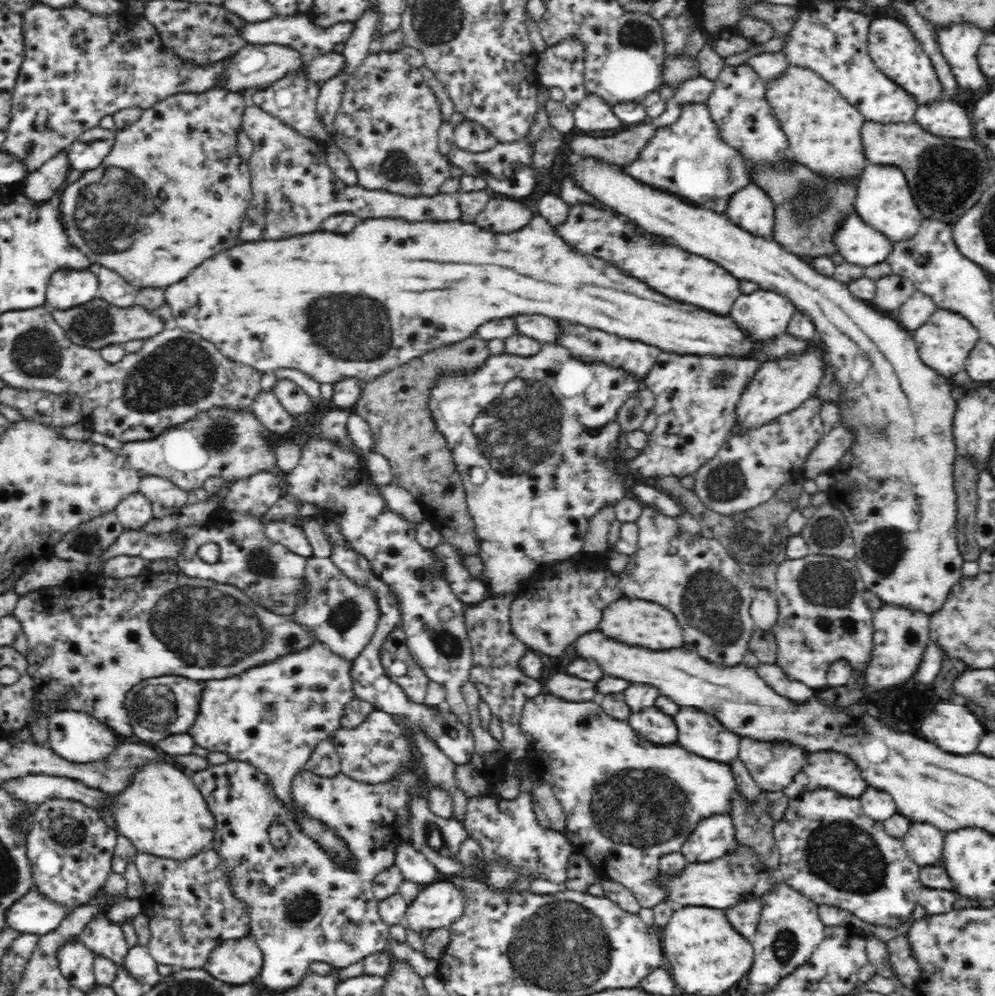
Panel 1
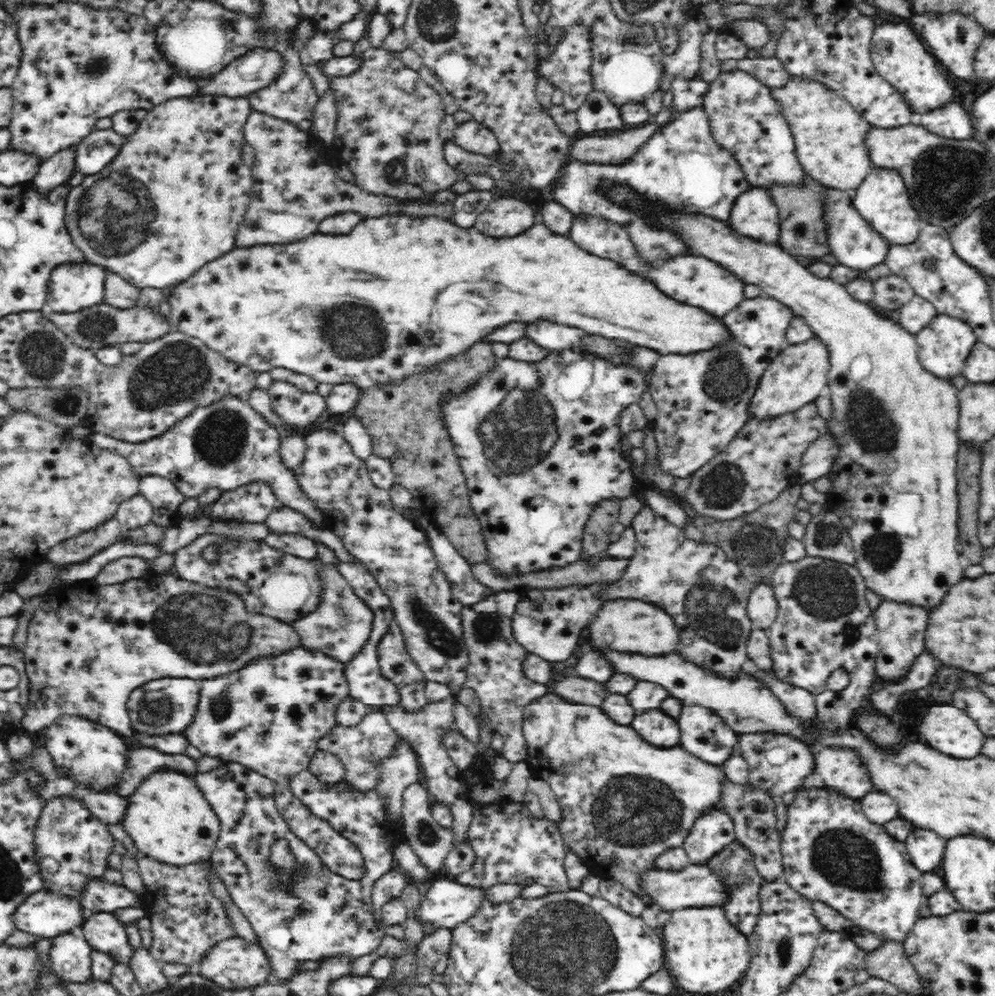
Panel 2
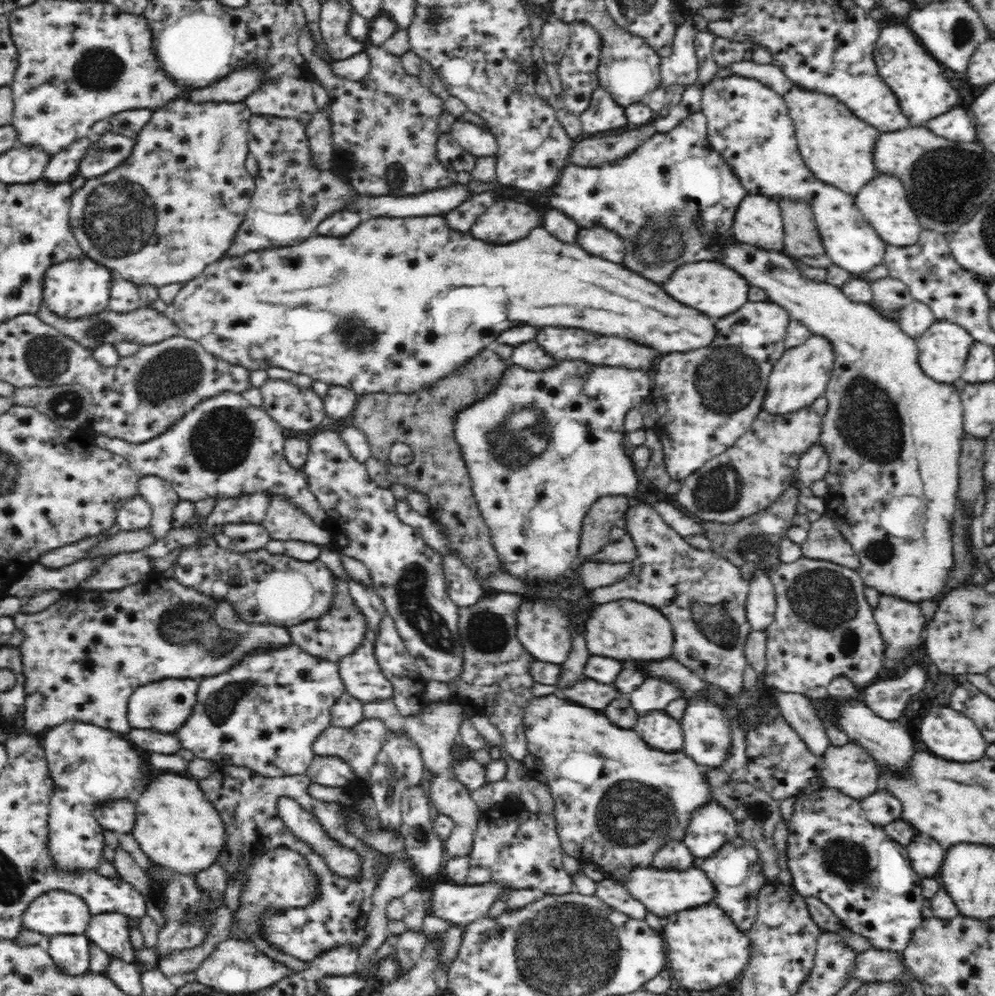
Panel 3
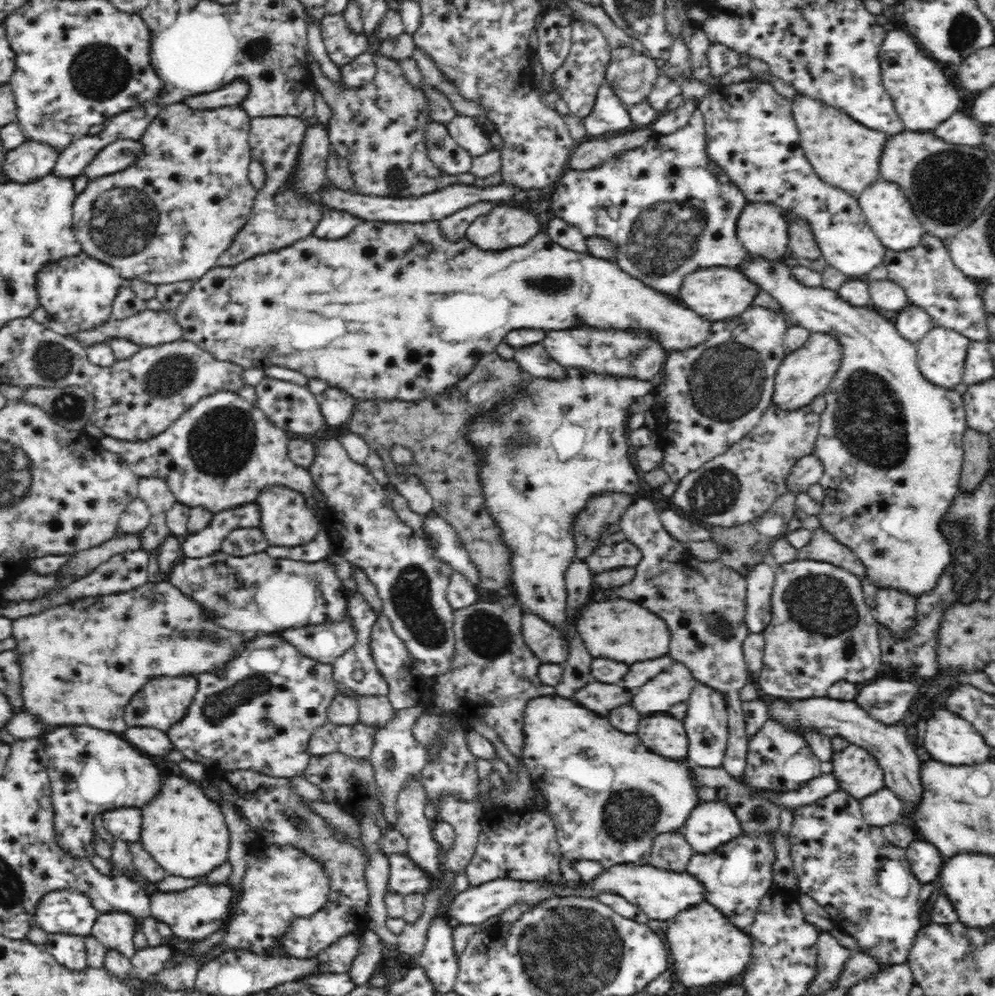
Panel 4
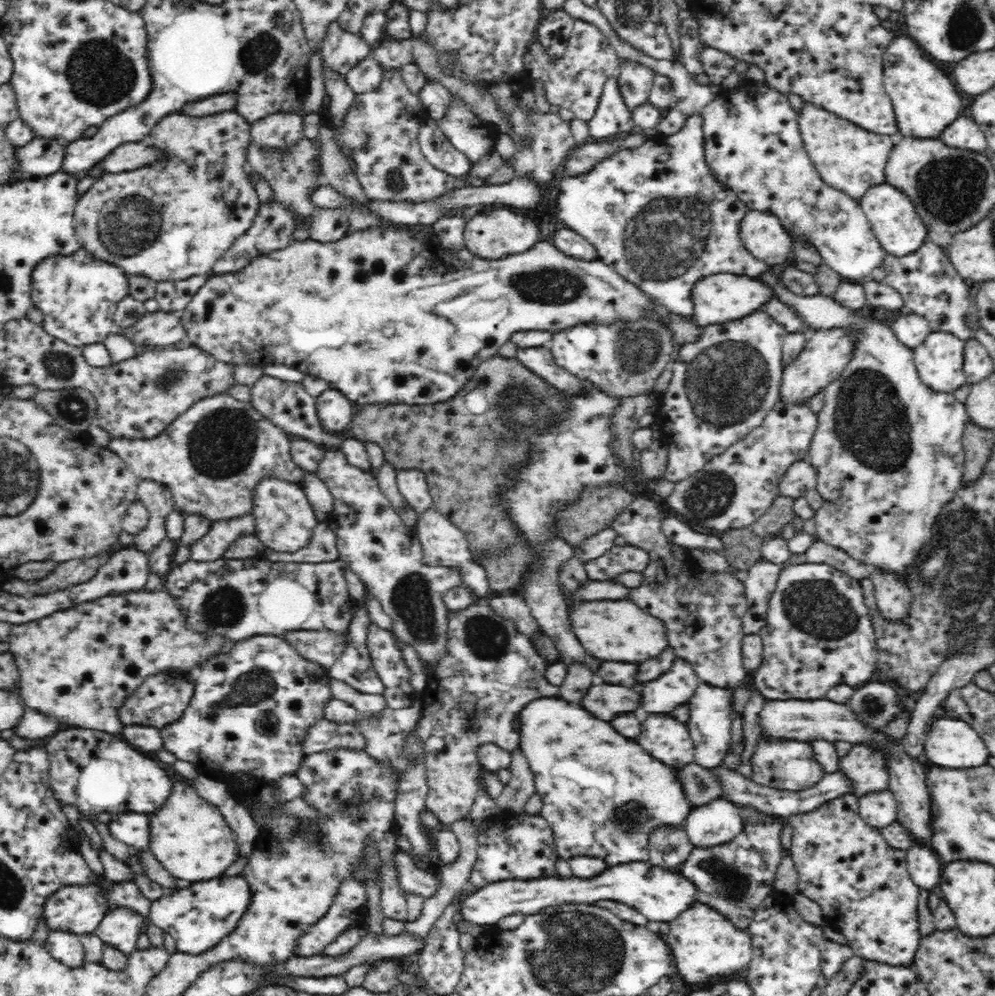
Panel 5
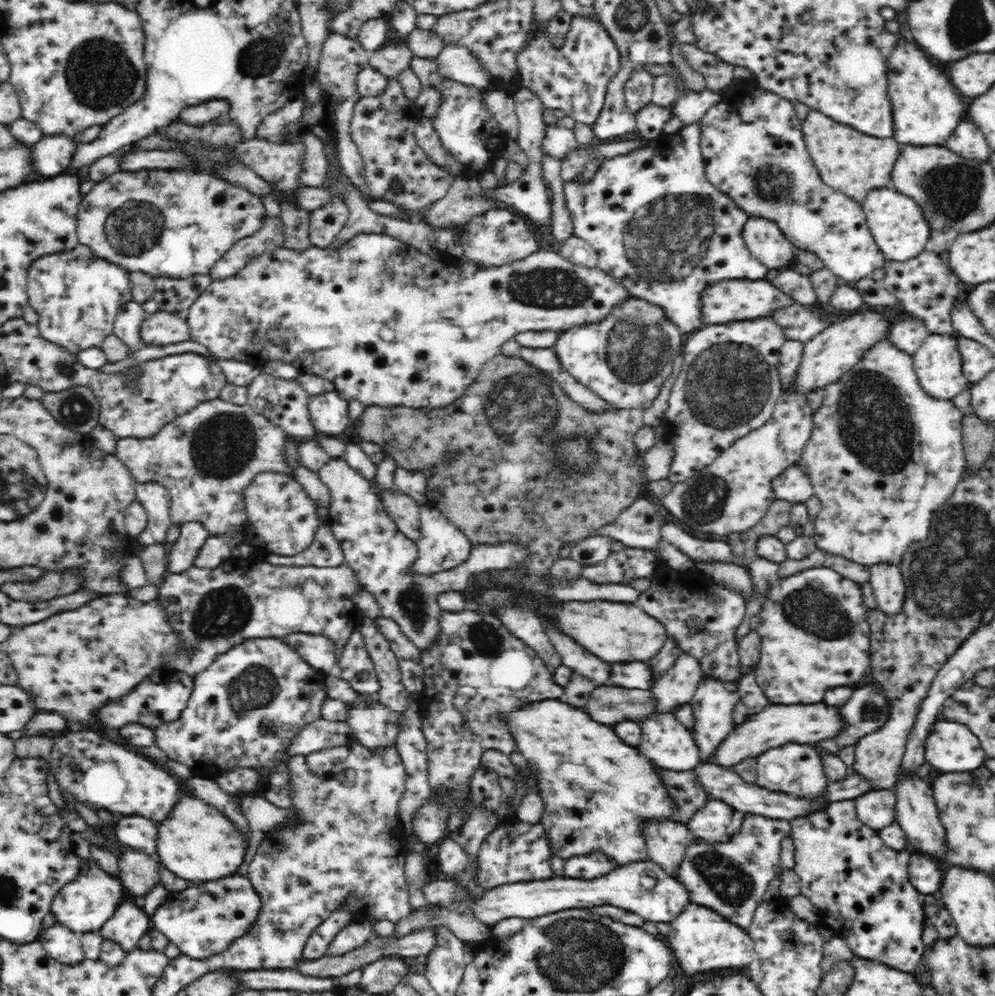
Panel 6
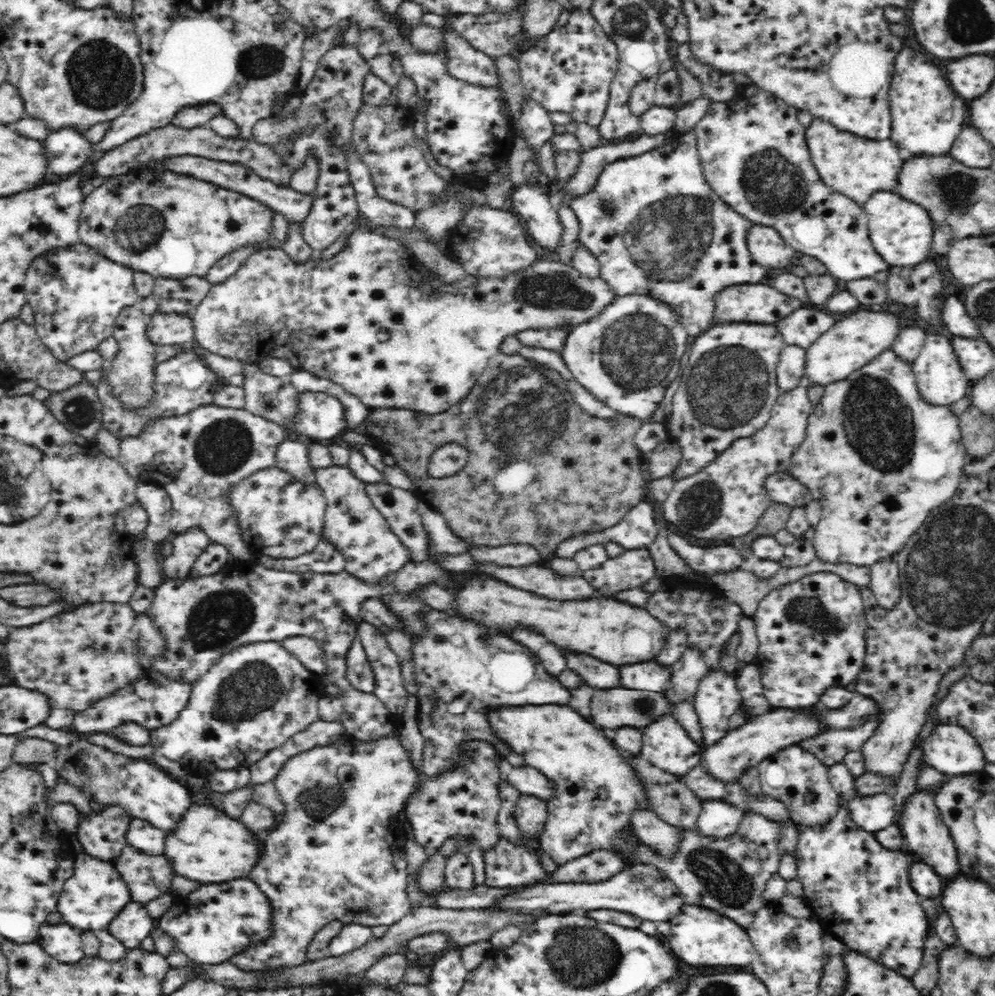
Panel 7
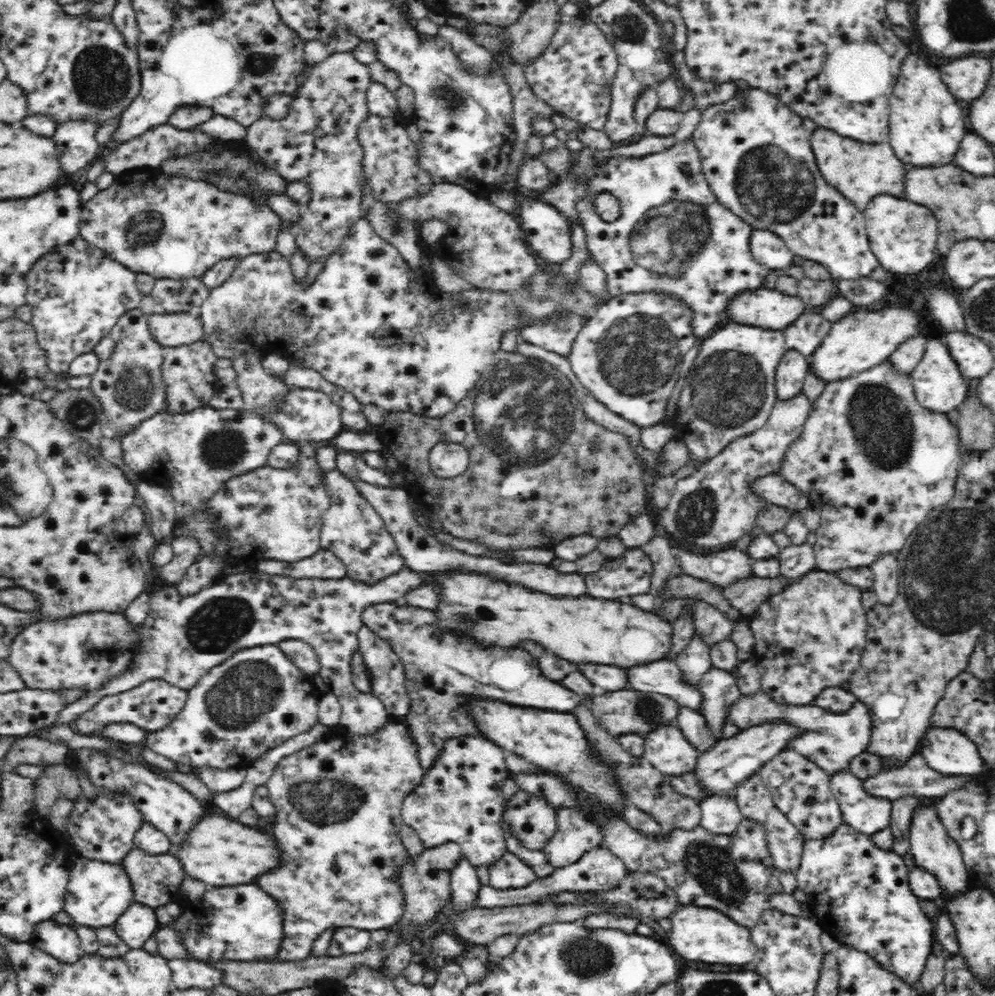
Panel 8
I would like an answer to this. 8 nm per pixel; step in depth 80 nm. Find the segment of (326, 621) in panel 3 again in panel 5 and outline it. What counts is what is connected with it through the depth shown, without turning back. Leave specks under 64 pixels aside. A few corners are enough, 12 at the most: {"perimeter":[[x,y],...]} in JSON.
{"perimeter":[[298,629],[284,638],[329,669],[345,652],[347,631]]}

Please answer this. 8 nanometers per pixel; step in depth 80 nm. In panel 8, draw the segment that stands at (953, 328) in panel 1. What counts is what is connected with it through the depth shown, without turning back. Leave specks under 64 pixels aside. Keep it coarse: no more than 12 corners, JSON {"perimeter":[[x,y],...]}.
{"perimeter":[[940,338],[910,372],[923,407],[949,413],[970,395]]}

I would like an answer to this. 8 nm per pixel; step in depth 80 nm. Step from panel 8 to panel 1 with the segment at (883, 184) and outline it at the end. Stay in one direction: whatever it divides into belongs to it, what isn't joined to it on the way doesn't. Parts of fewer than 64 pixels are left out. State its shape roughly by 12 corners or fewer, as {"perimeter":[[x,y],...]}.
{"perimeter":[[788,64],[764,83],[785,156],[859,178],[865,120],[834,85]]}

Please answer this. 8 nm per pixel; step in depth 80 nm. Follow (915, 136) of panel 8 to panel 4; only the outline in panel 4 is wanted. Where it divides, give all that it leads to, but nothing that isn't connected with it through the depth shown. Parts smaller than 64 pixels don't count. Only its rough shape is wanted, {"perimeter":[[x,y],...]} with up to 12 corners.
{"perimeter":[[904,30],[886,32],[881,81],[904,128],[932,131],[960,96]]}

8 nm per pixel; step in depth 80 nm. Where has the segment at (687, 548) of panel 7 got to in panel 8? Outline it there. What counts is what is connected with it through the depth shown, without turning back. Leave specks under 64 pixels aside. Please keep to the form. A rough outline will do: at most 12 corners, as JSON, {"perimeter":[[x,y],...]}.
{"perimeter":[[674,544],[684,575],[728,586],[753,575],[732,546],[698,554]]}

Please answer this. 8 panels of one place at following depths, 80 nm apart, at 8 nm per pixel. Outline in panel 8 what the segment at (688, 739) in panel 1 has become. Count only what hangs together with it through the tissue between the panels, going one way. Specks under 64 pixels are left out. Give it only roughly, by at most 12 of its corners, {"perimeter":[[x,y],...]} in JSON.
{"perimeter":[[714,667],[696,687],[699,713],[722,739],[730,706],[743,695],[736,677]]}

